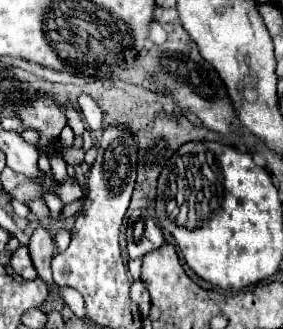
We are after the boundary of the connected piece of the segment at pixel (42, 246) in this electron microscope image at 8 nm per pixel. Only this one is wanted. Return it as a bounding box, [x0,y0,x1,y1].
[28,228,62,294]

